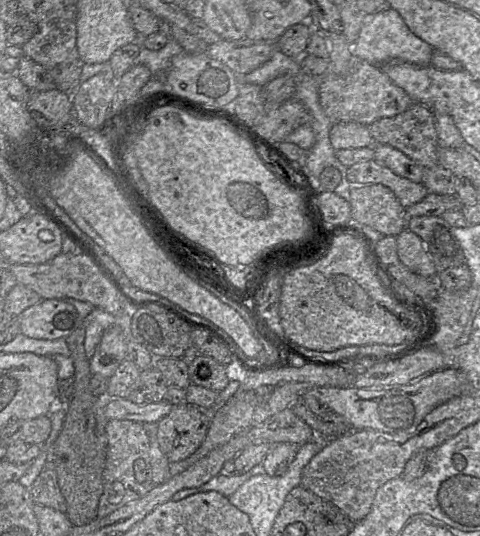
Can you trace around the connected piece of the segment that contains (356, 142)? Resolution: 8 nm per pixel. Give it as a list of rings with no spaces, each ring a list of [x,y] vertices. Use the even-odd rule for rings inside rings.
[[[357,122],[335,123],[329,138],[335,150],[370,147],[375,143],[369,127]]]

